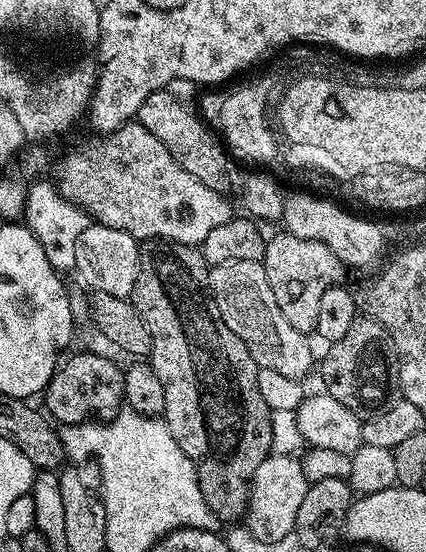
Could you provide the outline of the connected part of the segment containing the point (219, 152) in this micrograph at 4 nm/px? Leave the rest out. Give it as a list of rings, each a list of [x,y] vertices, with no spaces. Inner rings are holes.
[[[163,88],[147,95],[147,99],[143,99],[136,120],[140,121],[143,127],[147,127],[147,131],[151,131],[151,135],[155,135],[155,139],[159,139],[163,147],[167,147],[171,159],[175,159],[175,163],[179,163],[183,171],[195,175],[199,183],[207,183],[207,187],[220,190],[226,184],[227,150],[219,140],[218,134],[189,108],[186,102],[171,99],[169,89]]]

